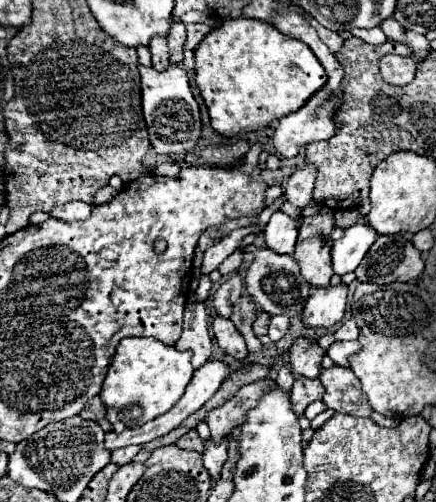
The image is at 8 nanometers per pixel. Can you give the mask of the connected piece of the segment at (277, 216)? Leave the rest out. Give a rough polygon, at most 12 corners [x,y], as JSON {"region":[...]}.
{"region":[[275,211],[263,239],[271,251],[291,255],[297,223]]}

